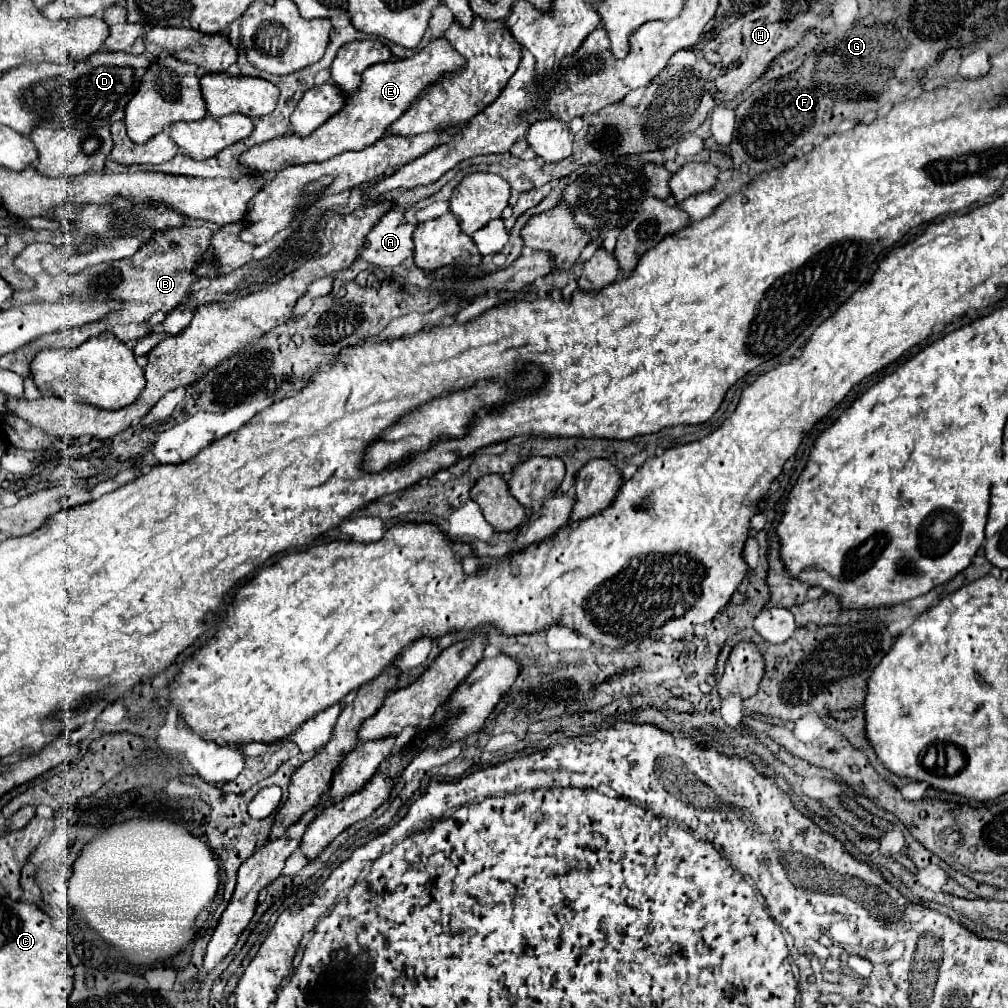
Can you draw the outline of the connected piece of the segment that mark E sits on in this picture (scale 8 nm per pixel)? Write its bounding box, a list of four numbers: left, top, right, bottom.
[239,38,465,172]

